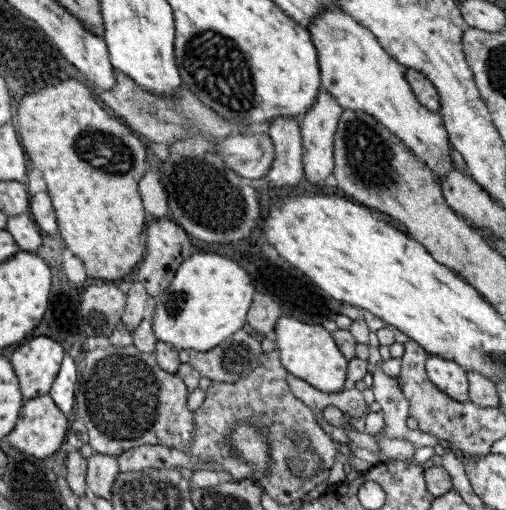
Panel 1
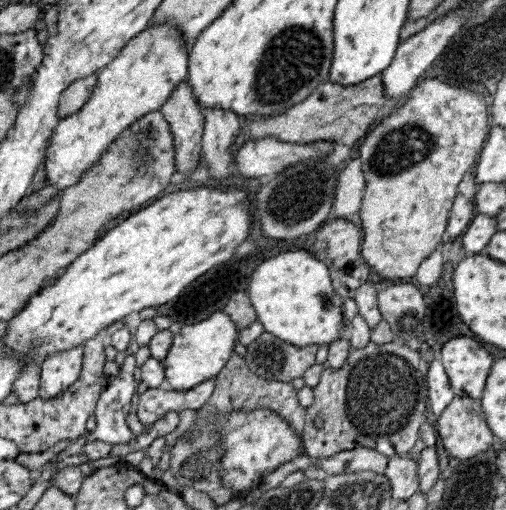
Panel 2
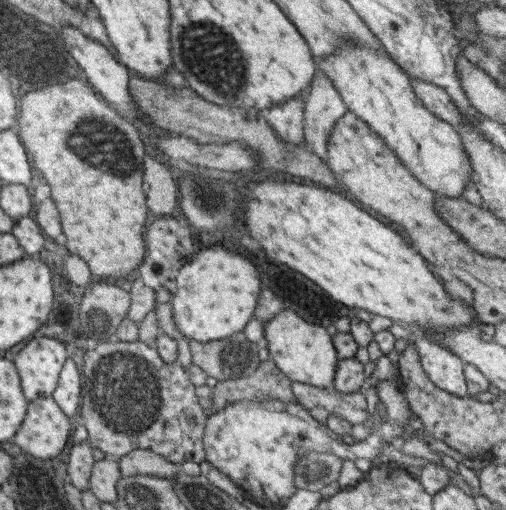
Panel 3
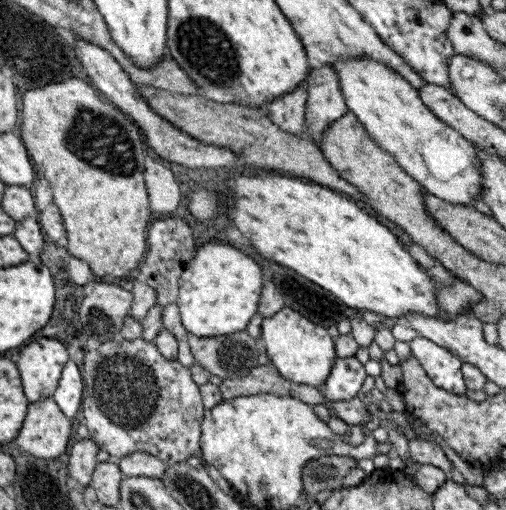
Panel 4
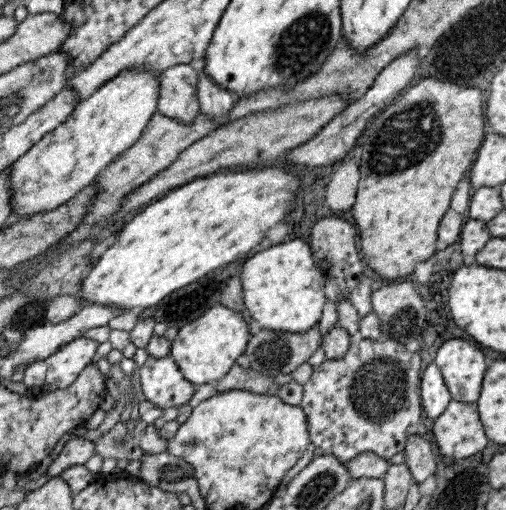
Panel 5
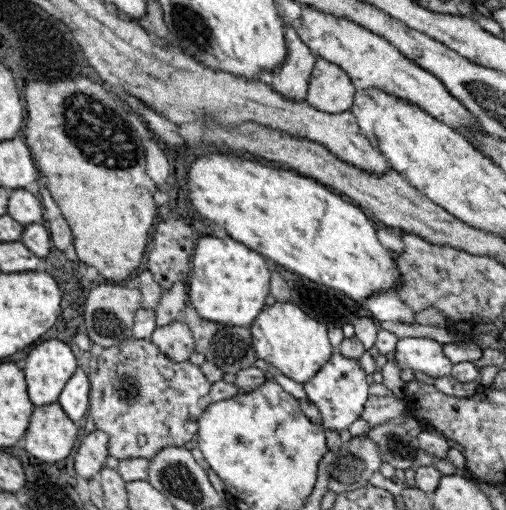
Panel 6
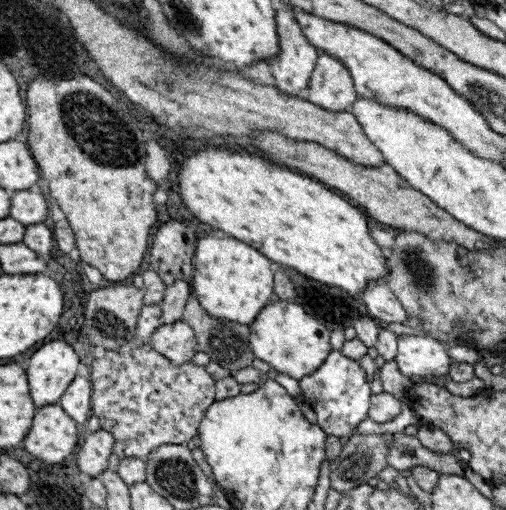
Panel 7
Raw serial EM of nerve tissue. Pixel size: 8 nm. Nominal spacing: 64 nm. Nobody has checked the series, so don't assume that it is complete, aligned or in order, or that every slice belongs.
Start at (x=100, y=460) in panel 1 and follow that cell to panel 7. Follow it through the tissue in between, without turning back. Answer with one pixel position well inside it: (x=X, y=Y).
(x=119, y=505)

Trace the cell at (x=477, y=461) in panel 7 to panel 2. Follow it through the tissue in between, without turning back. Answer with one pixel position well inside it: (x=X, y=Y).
(x=34, y=426)

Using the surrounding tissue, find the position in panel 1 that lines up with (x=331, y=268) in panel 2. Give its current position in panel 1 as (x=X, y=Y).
(x=174, y=268)

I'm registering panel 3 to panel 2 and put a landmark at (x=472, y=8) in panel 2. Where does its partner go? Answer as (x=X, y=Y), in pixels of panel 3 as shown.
(x=33, y=8)

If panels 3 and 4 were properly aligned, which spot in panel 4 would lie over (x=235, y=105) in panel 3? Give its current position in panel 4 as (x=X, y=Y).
(x=235, y=105)

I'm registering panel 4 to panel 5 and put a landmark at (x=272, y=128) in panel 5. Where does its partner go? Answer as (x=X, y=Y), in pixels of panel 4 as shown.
(x=233, y=128)

